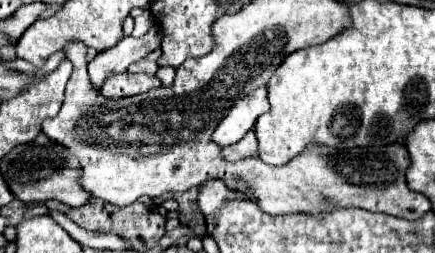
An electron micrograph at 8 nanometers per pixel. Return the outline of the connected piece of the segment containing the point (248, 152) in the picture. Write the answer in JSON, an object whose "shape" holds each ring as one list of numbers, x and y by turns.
{"shape":[[250,130,240,142,236,144,230,144,222,150,222,156,230,162,234,160,242,160,242,158,252,158,252,156,258,156,258,144,256,144,256,136,254,132]]}

